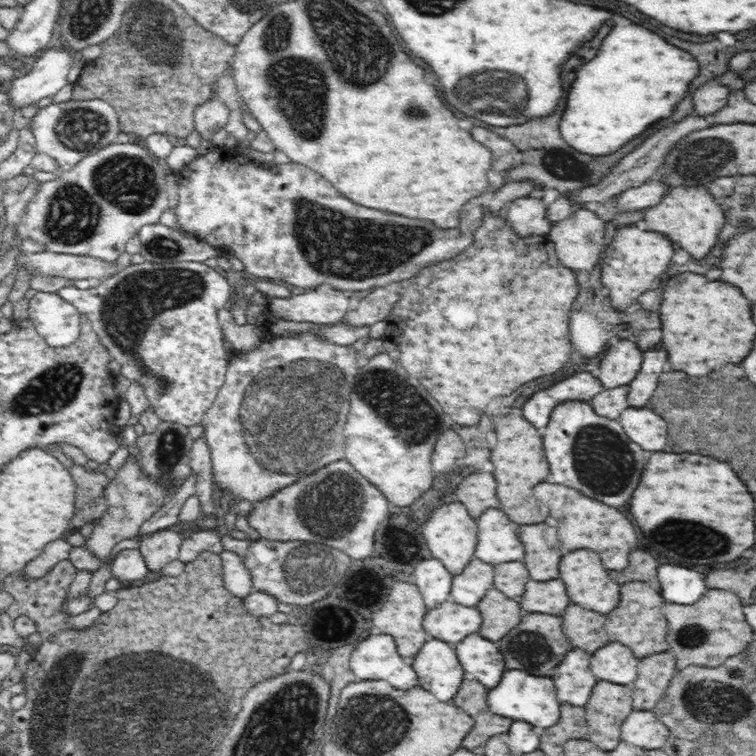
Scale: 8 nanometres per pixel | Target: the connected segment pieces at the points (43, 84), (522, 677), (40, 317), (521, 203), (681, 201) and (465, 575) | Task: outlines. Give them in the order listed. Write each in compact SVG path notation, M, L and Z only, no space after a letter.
M45 49L35 61L33 70L26 75L13 79L9 96L14 109L37 104L43 98L55 95L68 84L66 76L74 66L74 58L65 49Z
M506 670L501 682L494 689L488 689L487 705L499 717L512 721L524 721L539 731L554 726L560 720L560 706L555 684L551 677L534 676L523 670Z
M37 291L28 305L28 320L49 346L66 347L80 337L81 312L60 295Z
M540 193L530 194L527 198L518 198L511 202L508 214L504 216L506 225L510 226L515 236L548 236L552 224L547 219L547 207Z
M690 186L669 189L662 202L654 208L648 208L644 214L646 228L652 232L662 232L680 248L690 252L694 258L704 258L716 244L718 232L724 226L724 209L718 206L719 201L712 196L706 186Z
M475 556L460 574L453 575L450 599L462 606L476 607L493 584L494 565Z

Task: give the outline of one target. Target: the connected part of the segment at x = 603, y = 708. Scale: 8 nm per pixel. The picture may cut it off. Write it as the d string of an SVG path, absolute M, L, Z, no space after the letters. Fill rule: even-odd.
M597 680L590 700L584 707L590 727L587 739L600 750L614 750L621 741L621 728L625 718L634 711L632 687Z

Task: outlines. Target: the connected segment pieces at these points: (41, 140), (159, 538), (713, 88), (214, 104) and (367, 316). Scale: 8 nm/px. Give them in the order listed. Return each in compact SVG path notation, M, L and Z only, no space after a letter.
M94 99L89 101L60 100L37 110L36 114L27 120L26 128L31 128L35 137L37 152L46 154L59 164L60 171L68 172L74 164L78 164L82 158L94 154L97 150L102 150L104 146L116 143L118 134L121 133L121 121L118 120L118 113L114 106L104 99Z
M168 529L156 531L140 541L139 551L150 572L159 571L172 560L178 560L180 547L185 537L183 532Z
M716 77L700 85L691 93L693 110L696 111L697 116L711 118L717 110L726 104L731 91L720 81L720 77Z
M214 94L214 98L197 107L194 114L195 130L202 140L212 143L212 135L228 124L228 107Z
M373 287L370 293L360 299L355 310L348 311L342 321L357 327L372 326L380 320L387 320L392 306L400 300L395 287Z

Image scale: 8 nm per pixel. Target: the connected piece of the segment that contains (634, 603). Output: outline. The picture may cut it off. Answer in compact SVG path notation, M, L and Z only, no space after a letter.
M628 582L622 586L622 590L624 592L620 596L618 606L613 612L607 614L606 618L605 629L608 631L610 640L628 646L639 659L668 651L670 645L666 640L667 619L661 611L666 600L660 591L654 590L644 582Z

